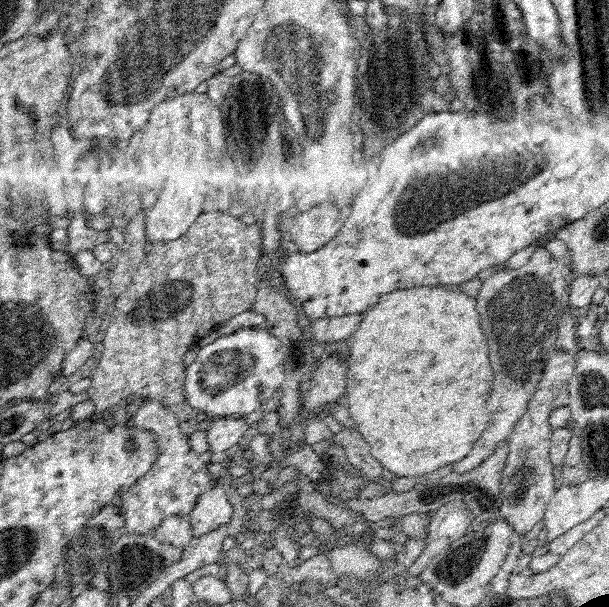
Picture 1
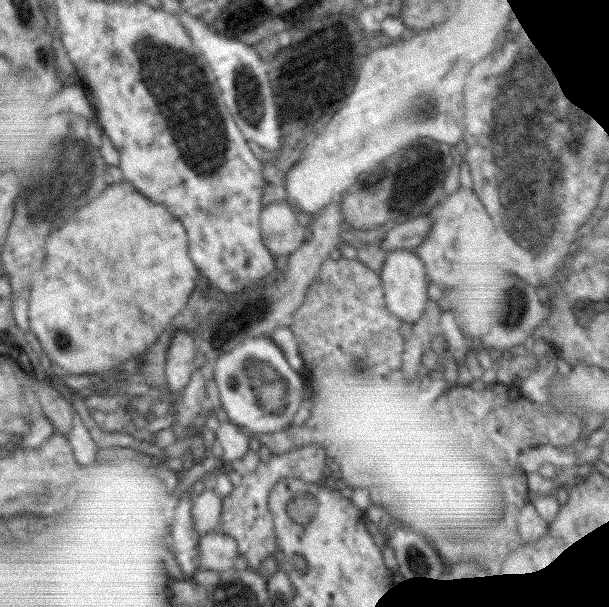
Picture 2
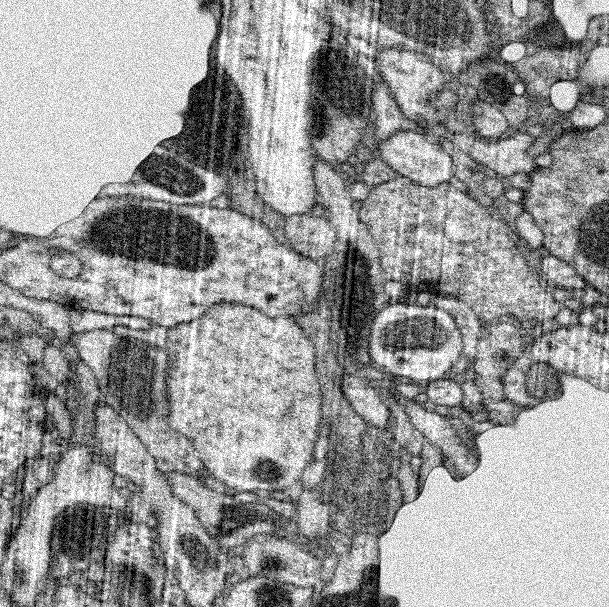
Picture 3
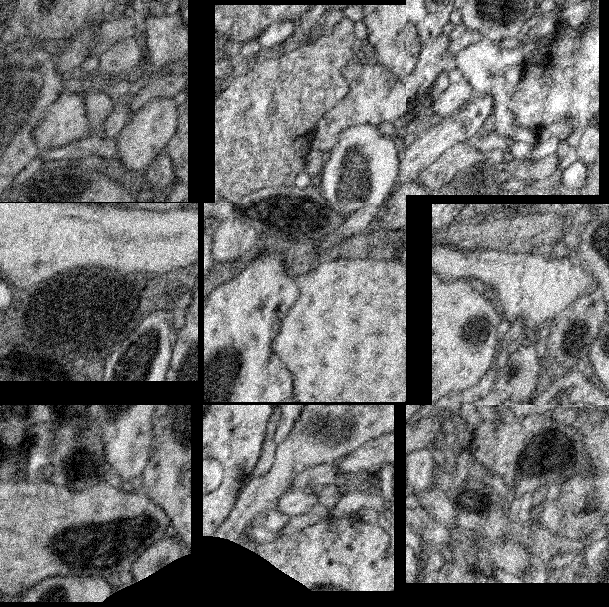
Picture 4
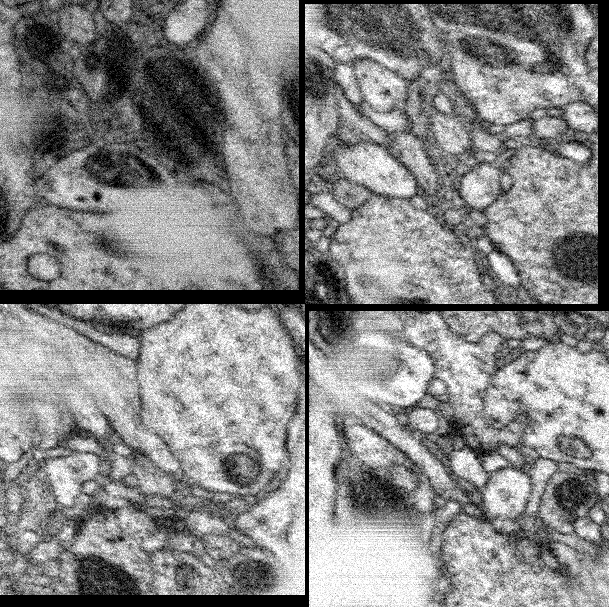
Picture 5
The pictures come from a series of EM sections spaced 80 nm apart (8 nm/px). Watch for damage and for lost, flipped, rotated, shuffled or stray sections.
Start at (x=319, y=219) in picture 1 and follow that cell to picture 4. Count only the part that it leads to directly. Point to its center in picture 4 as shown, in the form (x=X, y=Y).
(x=233, y=237)

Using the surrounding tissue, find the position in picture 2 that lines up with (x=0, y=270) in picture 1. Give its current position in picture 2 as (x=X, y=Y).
(x=510, y=436)

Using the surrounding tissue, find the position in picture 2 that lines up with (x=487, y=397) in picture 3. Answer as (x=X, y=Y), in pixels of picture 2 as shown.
(x=254, y=480)

